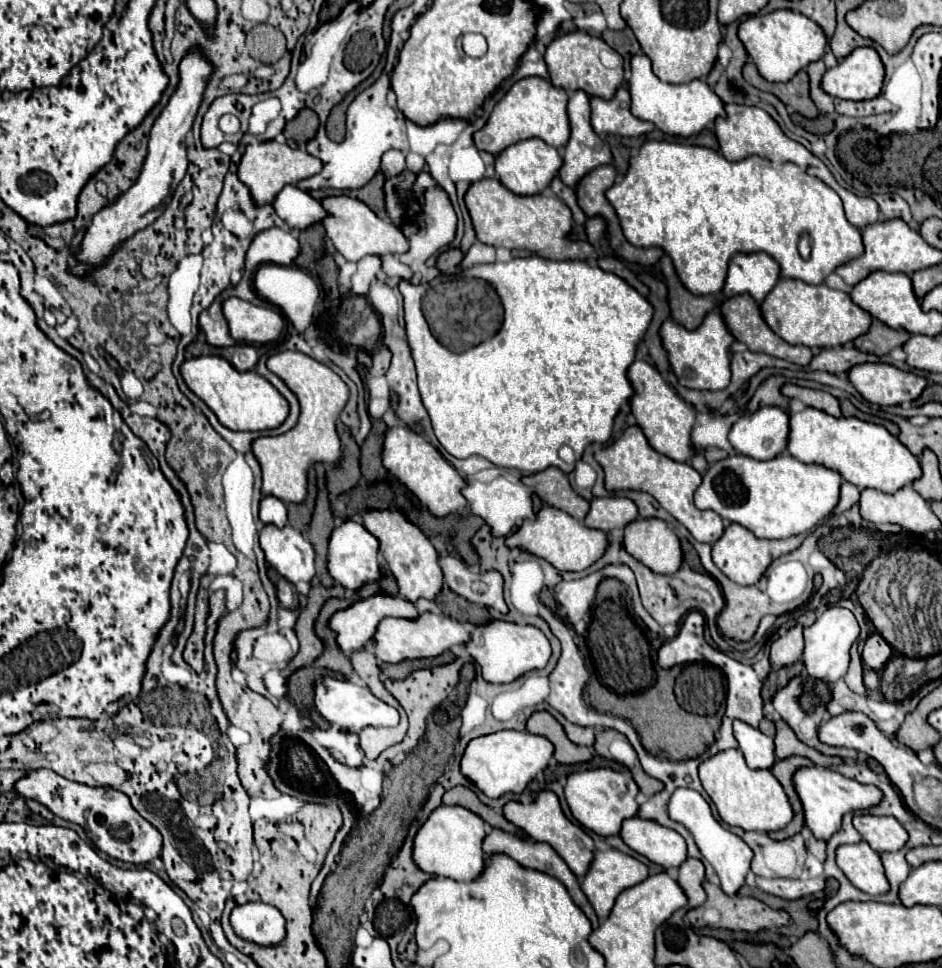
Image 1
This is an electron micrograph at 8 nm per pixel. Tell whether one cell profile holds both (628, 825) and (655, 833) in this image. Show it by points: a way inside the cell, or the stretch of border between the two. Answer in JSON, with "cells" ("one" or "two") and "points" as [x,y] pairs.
{"cells":"one","points":[[651,829]]}

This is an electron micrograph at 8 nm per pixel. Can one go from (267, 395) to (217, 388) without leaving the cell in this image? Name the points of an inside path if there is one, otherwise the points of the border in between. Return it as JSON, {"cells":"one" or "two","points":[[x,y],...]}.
{"cells":"one","points":[[243,393]]}

